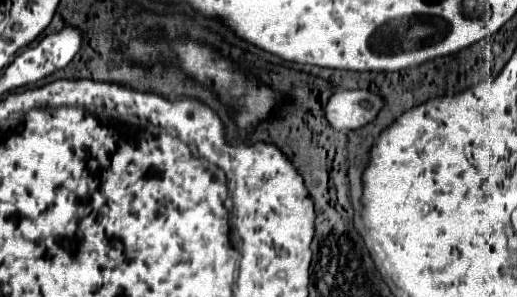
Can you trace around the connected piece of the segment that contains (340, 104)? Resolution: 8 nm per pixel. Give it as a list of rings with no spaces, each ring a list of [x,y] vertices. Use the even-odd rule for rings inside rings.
[[[365,89],[355,91],[339,91],[329,99],[327,105],[327,121],[333,129],[351,131],[371,123],[377,113],[383,109],[385,99]]]

